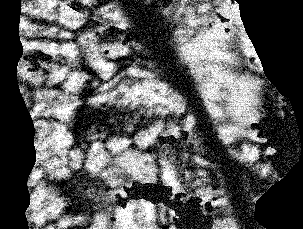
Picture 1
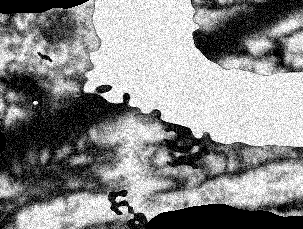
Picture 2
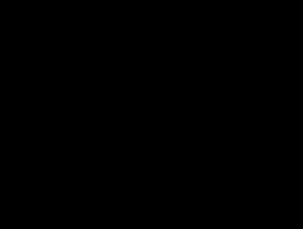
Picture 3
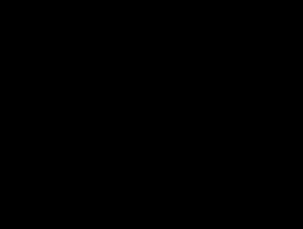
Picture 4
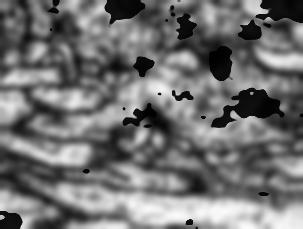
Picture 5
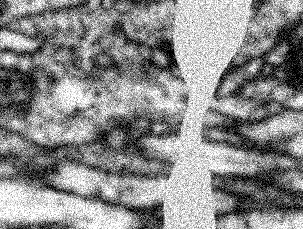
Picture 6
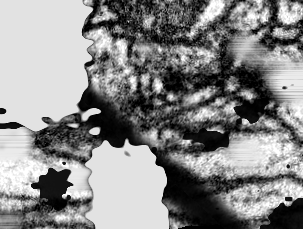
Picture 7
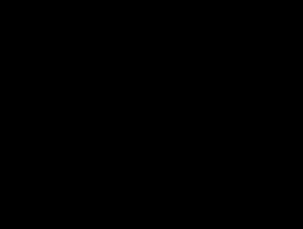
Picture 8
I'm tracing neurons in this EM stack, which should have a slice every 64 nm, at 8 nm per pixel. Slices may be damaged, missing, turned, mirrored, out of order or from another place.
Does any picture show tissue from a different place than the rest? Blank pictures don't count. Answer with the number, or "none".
1

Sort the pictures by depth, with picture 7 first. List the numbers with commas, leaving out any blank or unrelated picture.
7, 6, 5, 2

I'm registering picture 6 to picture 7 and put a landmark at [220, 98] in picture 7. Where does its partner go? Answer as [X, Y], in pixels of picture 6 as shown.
[255, 79]

